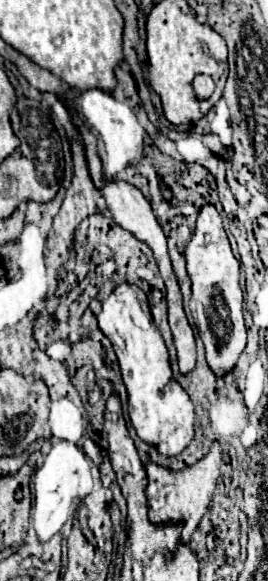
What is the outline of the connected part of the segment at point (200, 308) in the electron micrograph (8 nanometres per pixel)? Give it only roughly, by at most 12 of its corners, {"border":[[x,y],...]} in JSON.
{"border":[[204,205],[184,255],[216,377],[246,347],[240,263]]}

